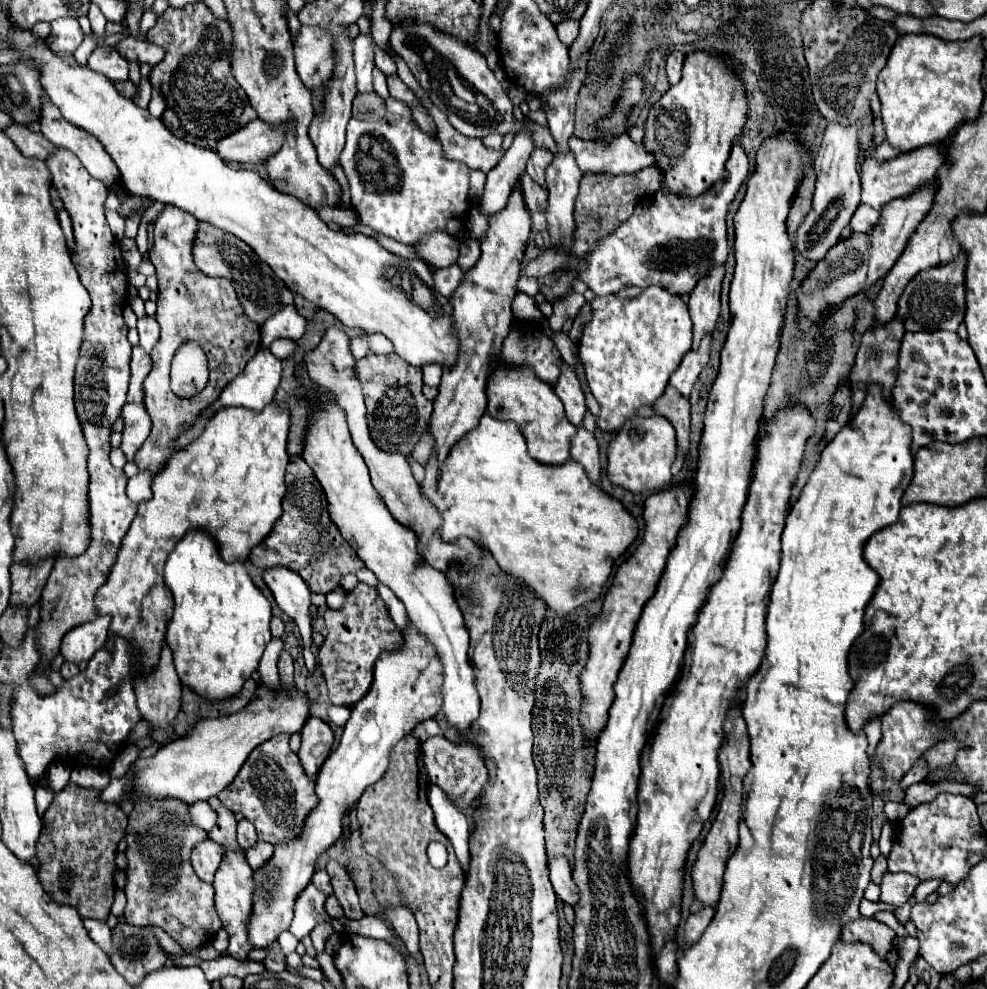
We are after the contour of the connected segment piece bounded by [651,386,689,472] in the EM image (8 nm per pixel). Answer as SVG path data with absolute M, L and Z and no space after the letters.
M667 386L663 396L653 402L653 412L659 416L665 416L675 432L677 432L677 460L675 460L675 472L681 470L683 458L689 448L689 400L683 398L673 386Z

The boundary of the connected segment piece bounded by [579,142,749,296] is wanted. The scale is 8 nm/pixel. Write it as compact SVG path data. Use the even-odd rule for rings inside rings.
M735 142L725 166L727 176L711 190L699 196L683 196L669 190L659 190L647 196L611 236L603 238L593 252L585 256L587 270L579 278L599 296L619 292L627 286L647 288L651 284L669 290L671 294L689 294L709 266L725 264L727 232L725 218L731 200L741 182L749 174L745 150Z

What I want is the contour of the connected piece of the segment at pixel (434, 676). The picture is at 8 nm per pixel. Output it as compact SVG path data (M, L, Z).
M407 622L401 634L403 646L395 652L383 652L375 662L373 684L367 692L367 698L359 700L351 708L351 716L343 728L341 742L327 758L317 776L315 792L319 804L307 816L303 834L287 844L277 844L273 858L255 872L253 918L247 926L249 942L255 948L267 948L283 930L289 928L295 898L311 882L313 862L341 838L341 820L345 810L359 800L369 784L377 782L385 774L393 746L401 738L405 738L419 722L433 718L443 704L443 666L439 662L439 656L435 654L435 646L413 626L413 622Z

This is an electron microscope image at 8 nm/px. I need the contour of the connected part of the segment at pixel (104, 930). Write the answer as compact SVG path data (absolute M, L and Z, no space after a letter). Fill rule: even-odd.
M85 918L83 920L83 926L87 930L87 934L91 936L93 942L97 942L105 954L109 954L111 950L111 930L105 922L99 922L99 920L91 920L91 918Z

